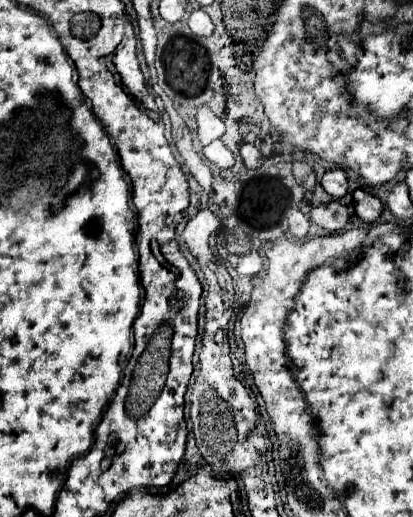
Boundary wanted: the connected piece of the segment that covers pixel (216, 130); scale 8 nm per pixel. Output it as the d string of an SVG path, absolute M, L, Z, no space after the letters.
M201 108L197 112L197 132L199 132L199 140L201 140L201 146L207 146L211 144L213 140L221 138L223 132L225 132L225 126L221 122L221 118L217 118L209 108Z

